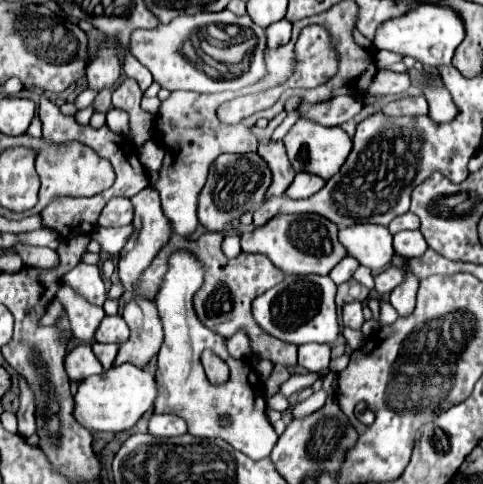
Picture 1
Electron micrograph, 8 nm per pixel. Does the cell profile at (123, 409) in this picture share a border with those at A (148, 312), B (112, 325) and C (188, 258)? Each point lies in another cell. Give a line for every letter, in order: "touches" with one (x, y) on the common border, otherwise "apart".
A: touches (130, 363)
B: apart
C: touches (158, 389)

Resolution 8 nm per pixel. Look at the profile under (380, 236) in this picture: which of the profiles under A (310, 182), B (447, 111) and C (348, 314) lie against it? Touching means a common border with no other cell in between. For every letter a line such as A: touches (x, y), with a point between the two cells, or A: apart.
A: apart
B: apart
C: apart

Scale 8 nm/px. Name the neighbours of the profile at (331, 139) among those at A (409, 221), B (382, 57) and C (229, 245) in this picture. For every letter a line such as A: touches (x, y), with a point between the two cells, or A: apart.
A: apart
B: apart
C: apart

